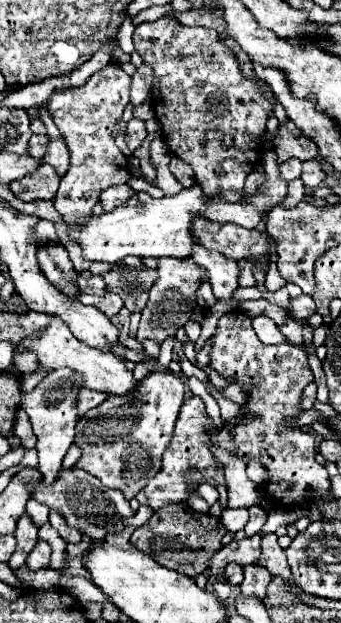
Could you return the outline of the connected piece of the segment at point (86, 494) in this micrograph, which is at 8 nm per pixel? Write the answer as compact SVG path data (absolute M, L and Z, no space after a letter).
M79 467L61 469L55 485L51 487L47 487L45 483L39 483L33 489L33 497L39 503L47 505L49 509L57 509L59 513L63 513L63 517L67 519L67 523L71 523L71 527L79 529L83 535L89 535L91 539L103 539L107 531L119 531L121 519L133 515L129 501L123 497L119 489L105 489L101 481L97 481L93 475L89 475L87 471Z

